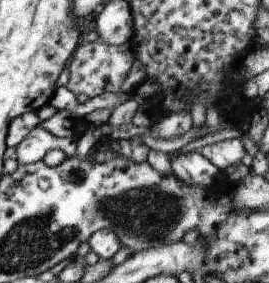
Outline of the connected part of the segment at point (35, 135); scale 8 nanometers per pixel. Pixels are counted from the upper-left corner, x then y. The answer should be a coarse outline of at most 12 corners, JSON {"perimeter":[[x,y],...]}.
{"perimeter":[[35,126],[16,147],[18,165],[41,161],[61,149],[77,153],[74,138],[59,139]]}

